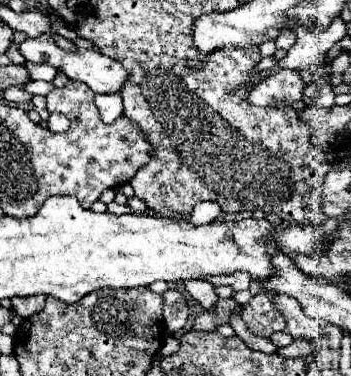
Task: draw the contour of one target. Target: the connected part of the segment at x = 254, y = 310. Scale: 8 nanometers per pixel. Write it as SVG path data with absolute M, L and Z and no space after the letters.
M265 290L257 296L251 298L251 302L247 302L241 310L241 316L247 324L247 328L257 334L257 336L265 336L269 338L271 334L285 330L287 322L283 318L283 314L275 308L273 298L277 296L277 292Z

